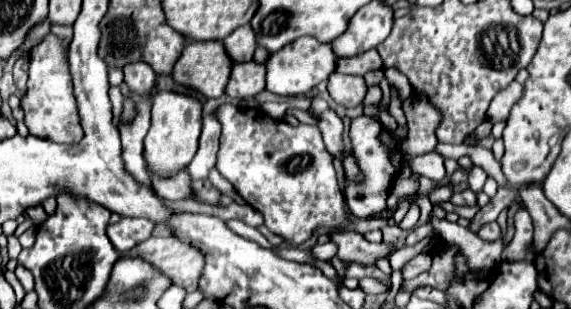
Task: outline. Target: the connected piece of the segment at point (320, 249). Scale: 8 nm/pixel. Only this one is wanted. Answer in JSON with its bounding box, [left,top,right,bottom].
[312,242,336,262]

